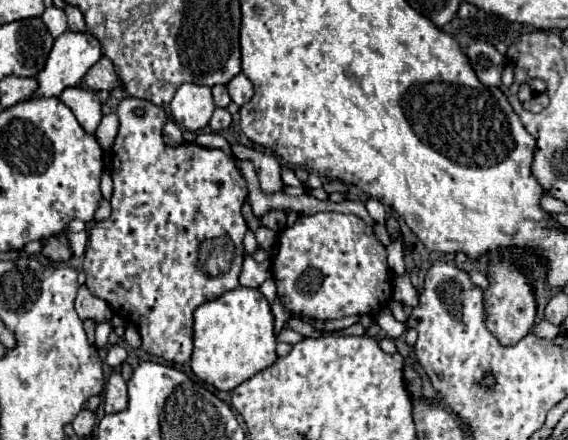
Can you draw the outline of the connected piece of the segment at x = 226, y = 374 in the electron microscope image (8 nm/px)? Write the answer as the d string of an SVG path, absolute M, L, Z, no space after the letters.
M236 287L202 303L194 311L194 351L190 369L200 381L214 385L218 391L232 391L264 367L270 367L276 359L274 315L258 289Z

